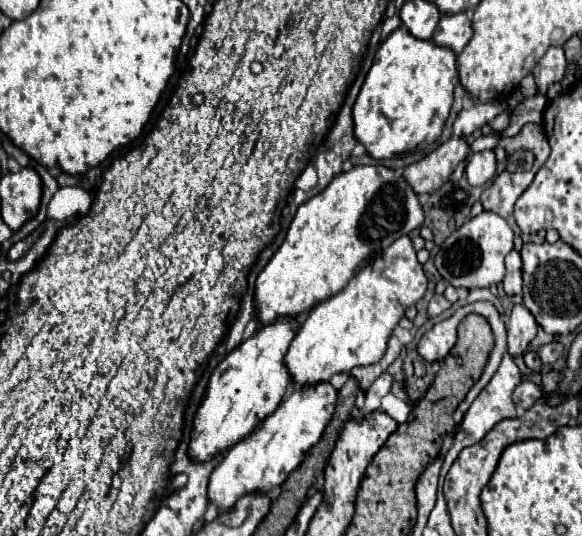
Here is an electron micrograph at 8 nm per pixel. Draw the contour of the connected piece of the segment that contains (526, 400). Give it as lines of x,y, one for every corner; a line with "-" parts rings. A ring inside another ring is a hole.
521,381
515,391
513,391
513,403
523,407
523,409
531,409
543,395
543,389
539,385
535,385
533,381

